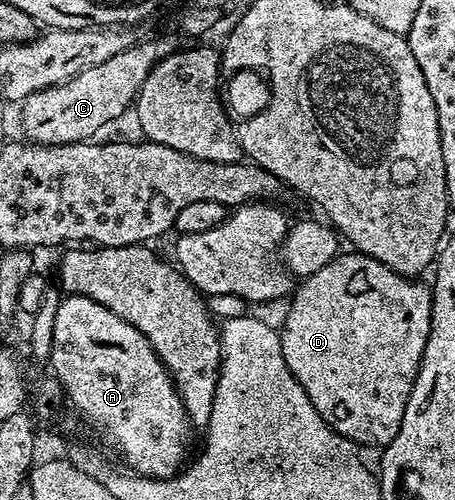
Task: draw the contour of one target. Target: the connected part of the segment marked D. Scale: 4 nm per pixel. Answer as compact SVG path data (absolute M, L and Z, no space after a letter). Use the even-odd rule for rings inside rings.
M340 253L295 288L280 331L282 357L330 427L357 445L383 449L398 433L430 337L432 288L391 271L374 257Z

